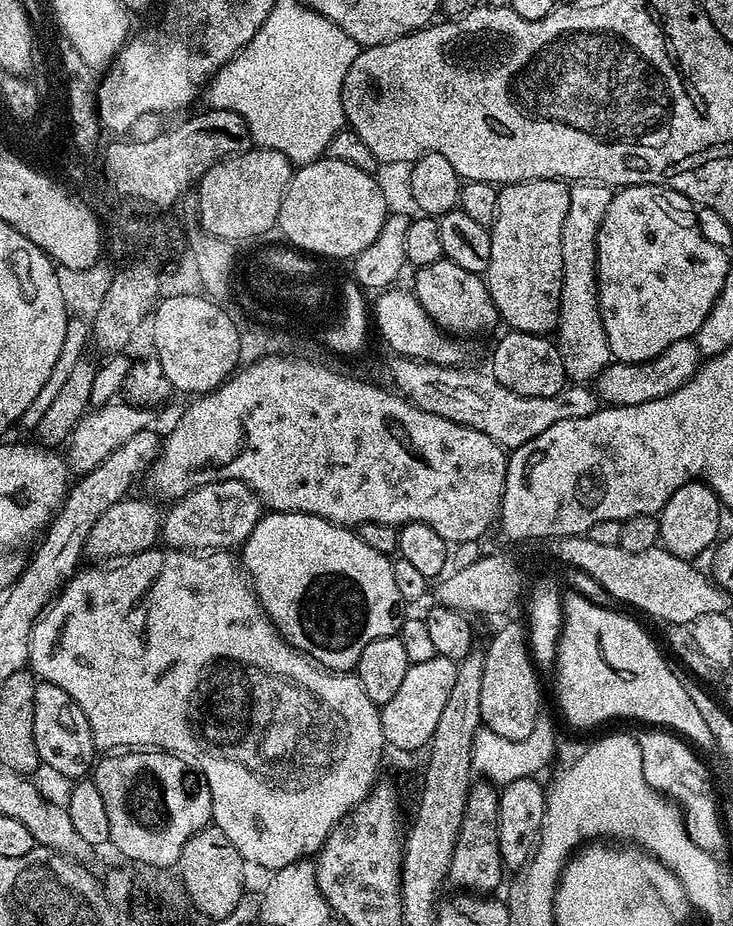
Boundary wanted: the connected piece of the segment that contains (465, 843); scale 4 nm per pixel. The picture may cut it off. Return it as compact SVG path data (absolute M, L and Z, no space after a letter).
M473 783L468 789L468 798L464 802L464 817L460 823L460 833L454 846L452 861L448 867L447 879L457 884L457 889L472 894L492 894L506 875L506 869L500 857L498 838L498 806L500 798L497 789L491 783Z

